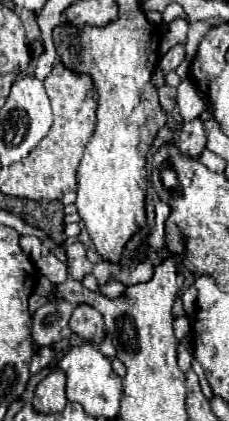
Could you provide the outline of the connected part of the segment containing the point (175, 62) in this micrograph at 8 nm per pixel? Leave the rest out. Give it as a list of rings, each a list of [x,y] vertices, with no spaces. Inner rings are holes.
[[[177,44],[177,46],[173,46],[163,58],[161,58],[161,68],[165,70],[165,72],[171,72],[171,70],[175,70],[181,62],[183,62],[183,58],[185,58],[185,48],[183,48],[183,44]]]

